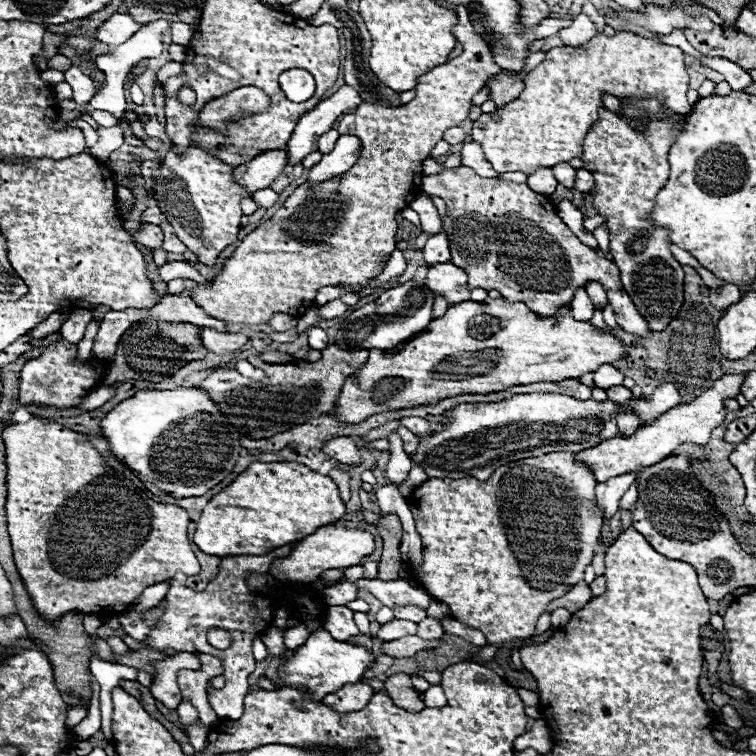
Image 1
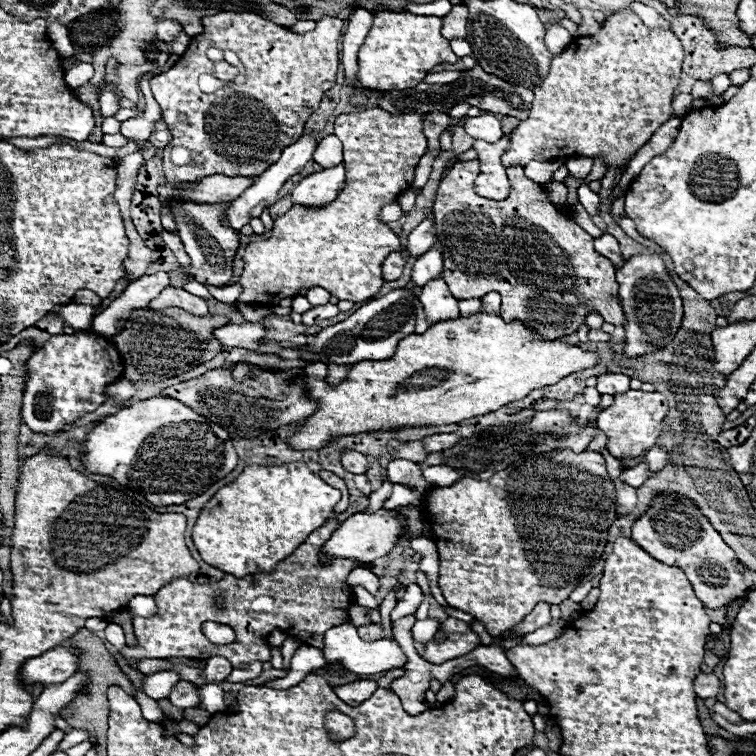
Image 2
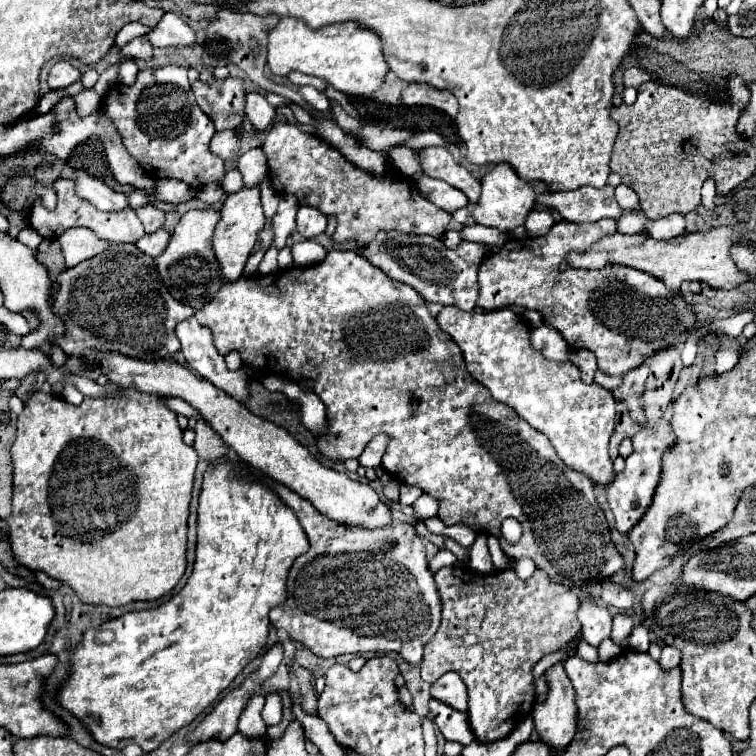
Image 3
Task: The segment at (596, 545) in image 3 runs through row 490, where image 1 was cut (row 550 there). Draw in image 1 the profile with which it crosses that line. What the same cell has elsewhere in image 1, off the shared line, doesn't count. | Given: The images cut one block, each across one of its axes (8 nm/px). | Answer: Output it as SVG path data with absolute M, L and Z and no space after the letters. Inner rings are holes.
M550 452L550 454L538 456L538 458L524 458L524 460L510 462L506 466L498 468L486 482L480 482L472 476L466 476L460 480L430 478L422 486L414 488L412 494L408 496L408 506L414 514L416 530L422 536L422 544L424 544L424 552L422 552L424 564L420 570L410 570L410 576L414 576L418 580L418 584L428 594L432 594L436 600L448 604L450 612L456 620L464 622L470 628L484 632L488 644L504 644L504 642L510 642L516 638L532 638L536 620L540 618L540 614L544 612L548 602L554 598L560 598L562 594L566 594L566 590L570 590L574 584L578 584L584 578L586 566L592 562L592 558L596 554L596 548L600 544L602 518L604 518L604 510L598 508L598 504L596 504L596 484L598 482L594 482L594 474L590 474L590 468L584 462L578 462L574 452Z

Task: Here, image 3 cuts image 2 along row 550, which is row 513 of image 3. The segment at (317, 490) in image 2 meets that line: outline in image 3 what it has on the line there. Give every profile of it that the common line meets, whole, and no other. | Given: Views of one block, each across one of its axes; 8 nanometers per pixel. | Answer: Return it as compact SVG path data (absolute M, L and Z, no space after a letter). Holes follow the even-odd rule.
M220 460L218 464L212 464L208 468L208 472L204 474L204 484L202 484L202 494L200 494L200 506L198 506L198 544L196 544L196 564L192 570L192 576L188 578L186 586L172 596L166 604L160 604L156 608L150 608L148 612L142 610L134 610L134 612L126 612L120 618L114 618L110 622L104 622L97 628L88 628L80 642L76 644L72 658L70 658L70 672L66 682L58 688L58 704L62 708L66 708L68 712L72 712L86 728L88 732L94 736L94 740L98 740L98 744L114 748L114 750L122 750L128 742L136 742L146 754L154 752L164 740L168 740L174 732L178 732L180 728L188 726L196 716L200 716L216 698L222 690L226 690L234 678L244 670L244 666L248 662L252 662L264 648L266 638L268 638L268 612L282 604L284 600L284 590L286 590L286 576L290 566L294 564L294 560L306 552L308 548L308 538L302 532L302 526L298 524L298 518L294 518L294 512L290 512L290 508L286 508L286 504L282 504L282 500L278 500L276 494L272 494L268 488L264 488L260 484L260 480L250 480L250 478L240 478L238 472L244 468L244 464L228 464L226 460Z

